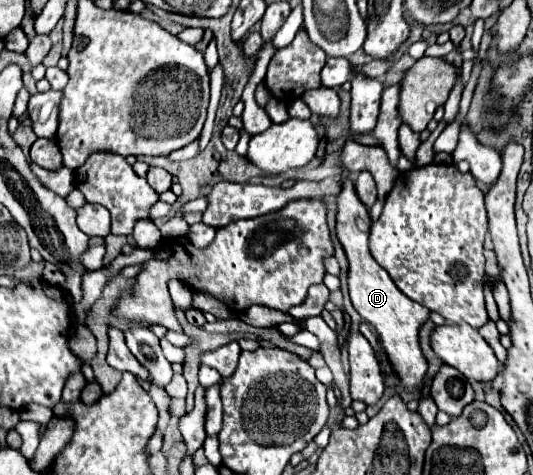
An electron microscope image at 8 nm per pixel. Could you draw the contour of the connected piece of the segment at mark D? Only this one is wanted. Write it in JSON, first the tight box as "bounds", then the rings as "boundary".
{"bounds":[336,173,430,391],"boundary":[[[342,173],[340,183],[342,183],[342,189],[338,193],[336,237],[342,243],[348,259],[348,287],[350,287],[352,305],[362,315],[362,319],[368,321],[378,331],[384,351],[388,353],[388,359],[394,365],[394,371],[400,375],[400,385],[406,387],[408,391],[414,391],[428,369],[428,363],[418,345],[418,329],[428,319],[430,311],[420,303],[414,303],[412,299],[408,299],[394,285],[392,277],[376,263],[376,259],[372,259],[372,253],[368,249],[368,235],[370,235],[368,207],[360,203],[360,197],[356,195],[354,183],[348,173]]]}

